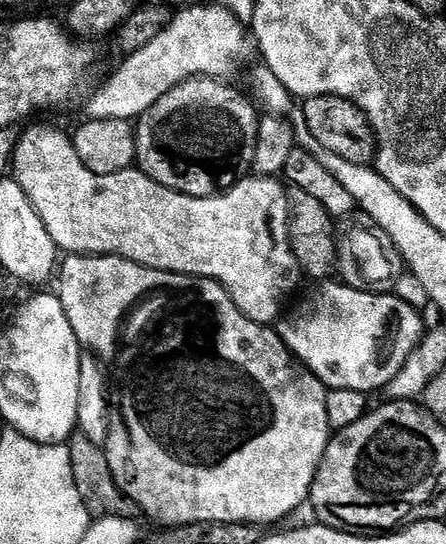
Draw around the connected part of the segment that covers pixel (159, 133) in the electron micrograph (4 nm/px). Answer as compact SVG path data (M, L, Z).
M190 78L170 89L150 105L140 118L135 120L136 156L138 167L151 172L152 151L176 159L181 169L208 166L224 185L234 179L232 171L239 167L253 166L255 157L258 114L248 99L231 91L216 78Z

